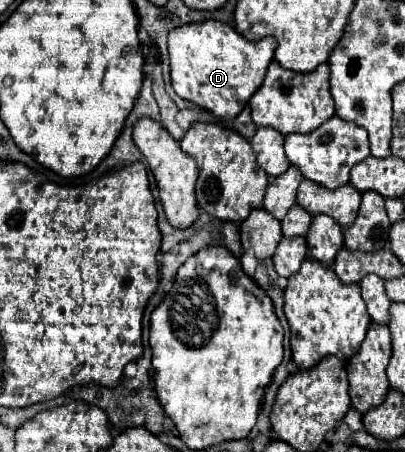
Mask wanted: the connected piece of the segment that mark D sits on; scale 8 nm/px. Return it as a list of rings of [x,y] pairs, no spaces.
[[[218,20],[180,26],[168,34],[172,88],[180,98],[190,100],[228,122],[242,112],[254,90],[262,84],[266,68],[274,60],[274,50],[276,38],[266,36],[252,42],[240,36],[230,24]]]

